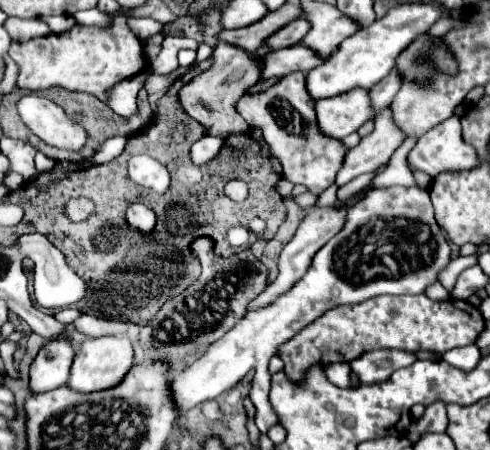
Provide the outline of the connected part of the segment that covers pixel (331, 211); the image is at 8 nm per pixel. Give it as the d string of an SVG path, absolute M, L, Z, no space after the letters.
M336 202L332 208L312 210L312 212L302 220L302 224L298 226L294 238L284 246L284 250L282 250L282 254L280 254L280 260L278 260L278 270L280 270L280 274L278 274L278 278L276 278L274 282L270 282L270 284L266 286L266 290L264 290L262 294L258 294L258 298L254 298L254 300L248 304L248 312L260 310L262 306L268 306L268 304L274 302L280 294L286 294L286 292L304 276L304 272L308 270L314 254L316 254L316 252L332 238L332 234L336 234L336 230L340 230L340 226L344 224L344 214L346 214L346 212L344 212L344 210L336 210L338 204L342 204L342 202Z

